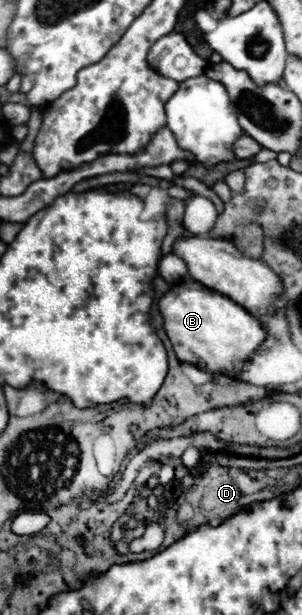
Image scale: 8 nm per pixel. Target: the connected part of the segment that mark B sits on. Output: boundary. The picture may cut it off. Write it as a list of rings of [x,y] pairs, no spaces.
[[[196,282],[176,284],[158,302],[158,308],[164,316],[164,328],[178,360],[194,364],[212,376],[236,378],[236,374],[240,374],[244,364],[266,340],[266,330],[258,318],[248,314],[234,300],[228,300],[228,296],[220,296]]]

